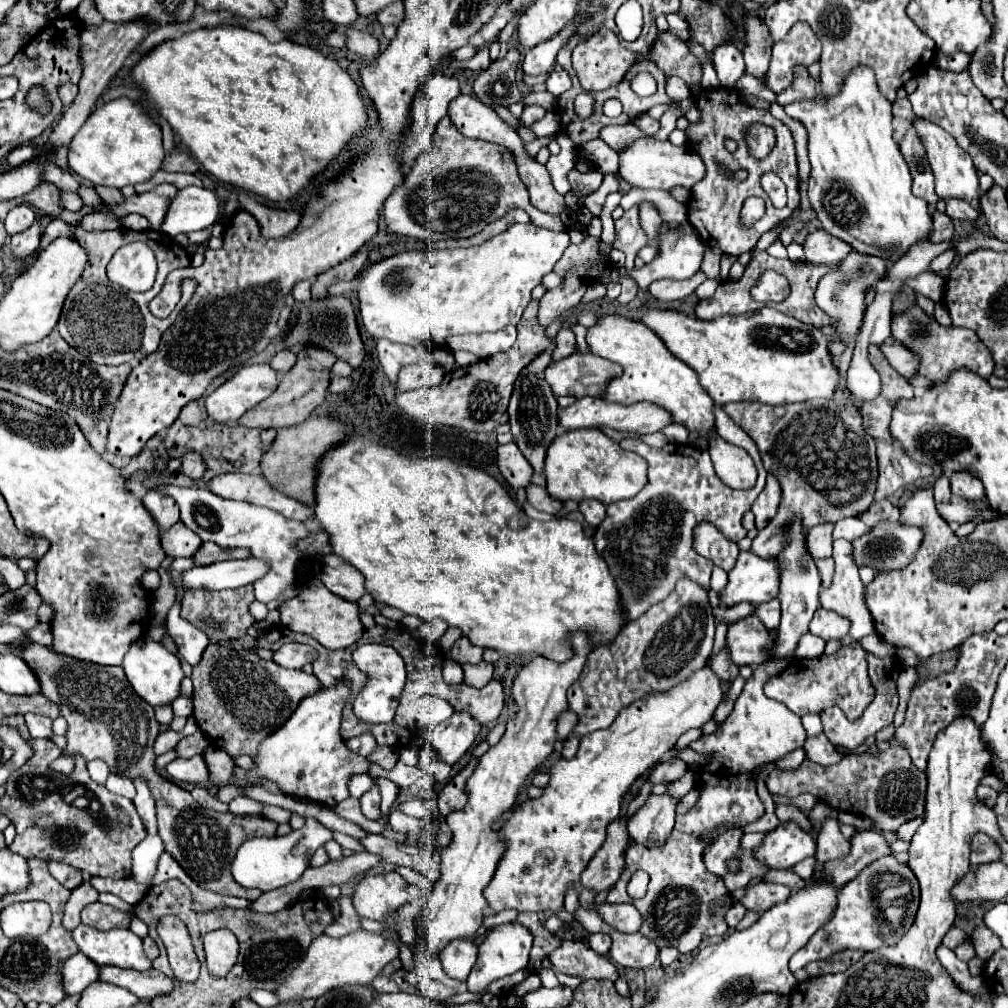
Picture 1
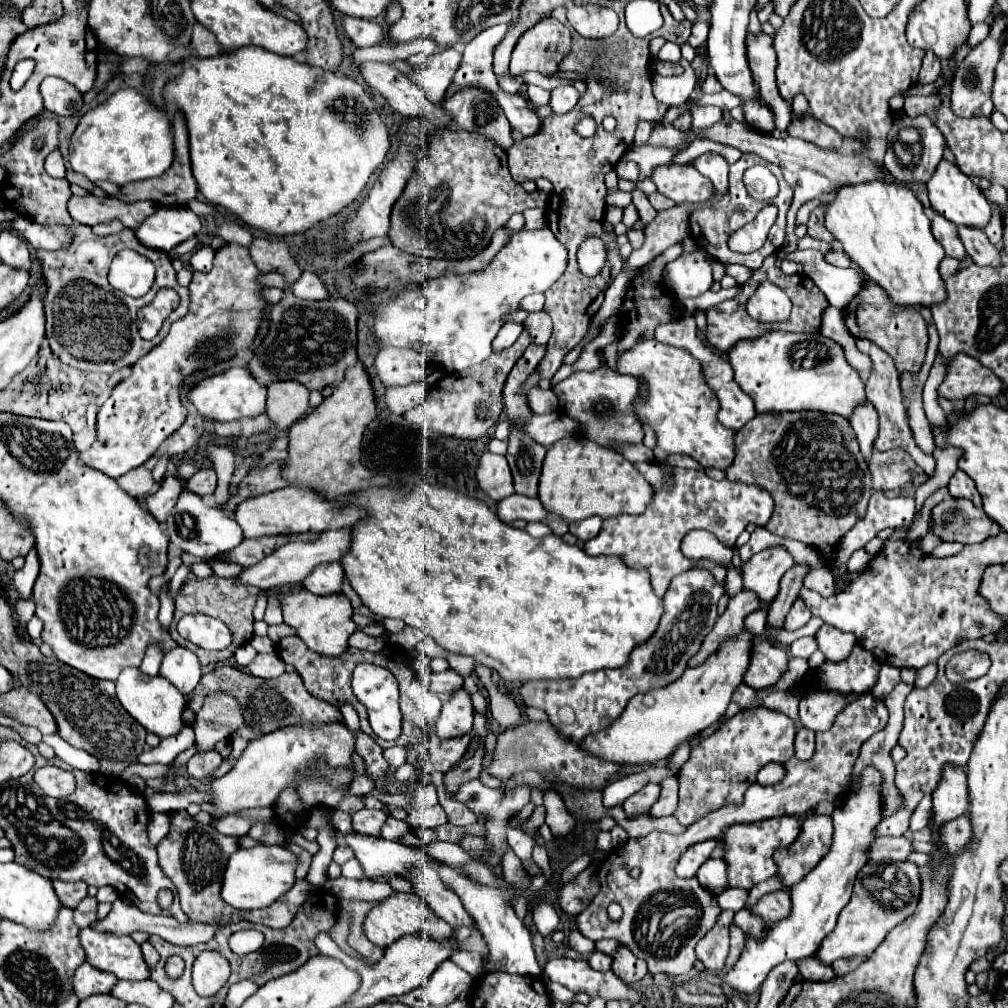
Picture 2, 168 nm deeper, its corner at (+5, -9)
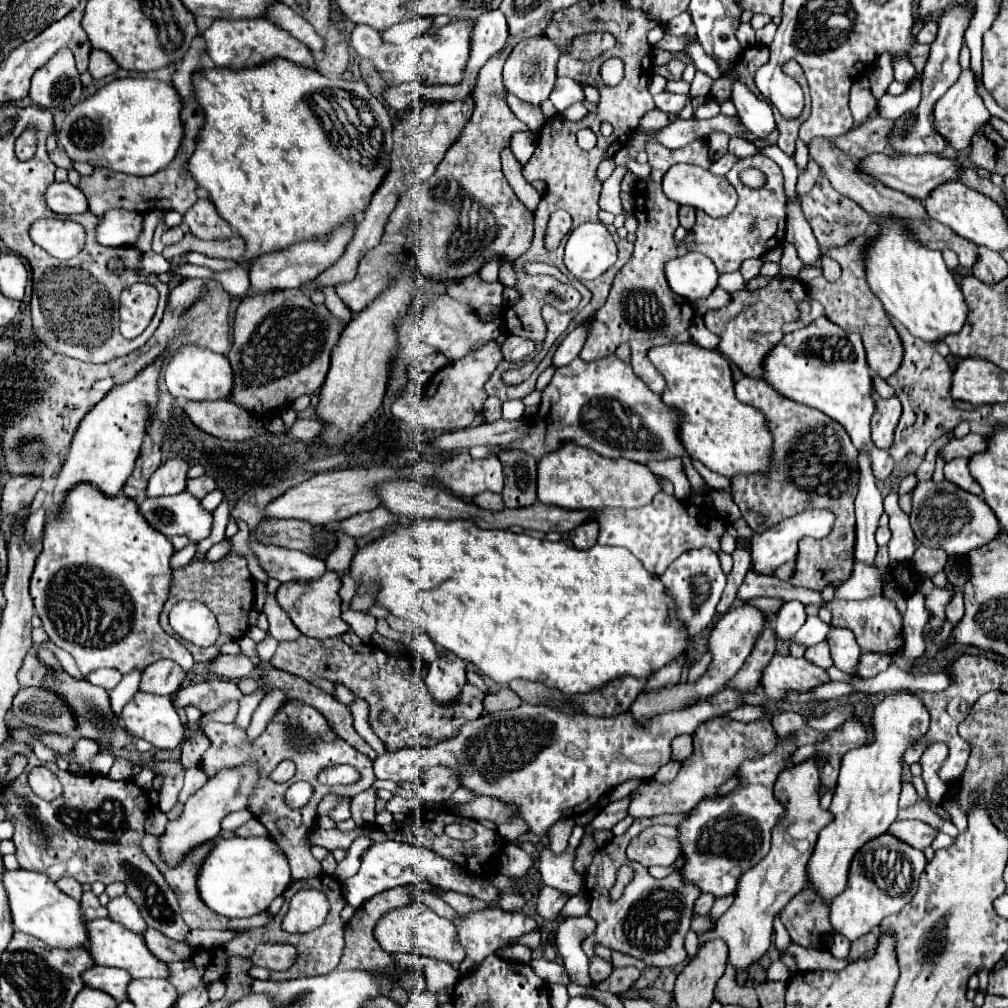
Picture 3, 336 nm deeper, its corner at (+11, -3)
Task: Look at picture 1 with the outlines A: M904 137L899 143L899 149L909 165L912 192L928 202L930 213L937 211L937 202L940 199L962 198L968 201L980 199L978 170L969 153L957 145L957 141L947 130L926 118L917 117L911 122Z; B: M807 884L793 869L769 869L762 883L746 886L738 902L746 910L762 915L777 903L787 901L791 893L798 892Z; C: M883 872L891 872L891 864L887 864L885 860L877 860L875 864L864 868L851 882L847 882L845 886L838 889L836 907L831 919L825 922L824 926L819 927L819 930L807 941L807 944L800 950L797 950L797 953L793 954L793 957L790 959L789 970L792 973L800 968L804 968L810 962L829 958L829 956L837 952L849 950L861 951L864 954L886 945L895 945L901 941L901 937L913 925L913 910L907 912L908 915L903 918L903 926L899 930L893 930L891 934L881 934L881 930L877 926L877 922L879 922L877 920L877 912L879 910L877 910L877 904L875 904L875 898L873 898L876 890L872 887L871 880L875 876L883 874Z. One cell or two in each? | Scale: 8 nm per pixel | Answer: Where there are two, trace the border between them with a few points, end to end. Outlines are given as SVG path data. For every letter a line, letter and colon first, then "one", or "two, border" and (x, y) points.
A: two, border (910, 127), (919, 136), (923, 144), (933, 175), (933, 186), (939, 199)
B: two, border (764, 881), (783, 883), (792, 892)
C: one

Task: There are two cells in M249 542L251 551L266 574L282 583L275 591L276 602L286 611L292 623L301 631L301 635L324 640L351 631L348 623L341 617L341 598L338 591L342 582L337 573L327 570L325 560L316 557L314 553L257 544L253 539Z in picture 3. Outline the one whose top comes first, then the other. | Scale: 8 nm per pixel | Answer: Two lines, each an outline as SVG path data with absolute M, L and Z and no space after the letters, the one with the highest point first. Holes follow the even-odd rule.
M253 539L249 542L262 569L281 583L316 581L327 571L325 560L316 557L314 553L257 544Z
M327 570L324 576L316 581L282 583L275 591L275 598L281 609L292 619L292 623L301 631L301 635L318 640L330 639L351 631L348 623L341 617L341 598L338 592L341 585L339 575Z

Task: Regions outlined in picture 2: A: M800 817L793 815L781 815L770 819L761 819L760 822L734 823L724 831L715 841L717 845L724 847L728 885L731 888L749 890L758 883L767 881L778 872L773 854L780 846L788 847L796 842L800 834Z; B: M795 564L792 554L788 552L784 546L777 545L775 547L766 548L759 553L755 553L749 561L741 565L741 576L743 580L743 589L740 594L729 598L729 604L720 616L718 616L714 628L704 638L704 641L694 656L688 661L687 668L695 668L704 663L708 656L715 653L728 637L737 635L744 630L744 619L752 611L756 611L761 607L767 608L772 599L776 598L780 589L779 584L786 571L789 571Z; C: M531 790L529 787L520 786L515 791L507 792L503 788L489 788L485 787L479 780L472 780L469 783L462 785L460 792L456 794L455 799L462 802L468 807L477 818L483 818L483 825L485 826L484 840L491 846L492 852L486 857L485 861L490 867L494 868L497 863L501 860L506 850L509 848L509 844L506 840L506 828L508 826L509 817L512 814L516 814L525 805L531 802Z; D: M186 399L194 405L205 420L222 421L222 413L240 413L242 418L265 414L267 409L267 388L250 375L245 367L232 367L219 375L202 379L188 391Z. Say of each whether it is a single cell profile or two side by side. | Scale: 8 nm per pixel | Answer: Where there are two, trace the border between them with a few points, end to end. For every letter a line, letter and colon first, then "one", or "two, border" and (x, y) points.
A: one
B: two, border (743, 589), (751, 591), (759, 599), (761, 606)
C: one
D: one

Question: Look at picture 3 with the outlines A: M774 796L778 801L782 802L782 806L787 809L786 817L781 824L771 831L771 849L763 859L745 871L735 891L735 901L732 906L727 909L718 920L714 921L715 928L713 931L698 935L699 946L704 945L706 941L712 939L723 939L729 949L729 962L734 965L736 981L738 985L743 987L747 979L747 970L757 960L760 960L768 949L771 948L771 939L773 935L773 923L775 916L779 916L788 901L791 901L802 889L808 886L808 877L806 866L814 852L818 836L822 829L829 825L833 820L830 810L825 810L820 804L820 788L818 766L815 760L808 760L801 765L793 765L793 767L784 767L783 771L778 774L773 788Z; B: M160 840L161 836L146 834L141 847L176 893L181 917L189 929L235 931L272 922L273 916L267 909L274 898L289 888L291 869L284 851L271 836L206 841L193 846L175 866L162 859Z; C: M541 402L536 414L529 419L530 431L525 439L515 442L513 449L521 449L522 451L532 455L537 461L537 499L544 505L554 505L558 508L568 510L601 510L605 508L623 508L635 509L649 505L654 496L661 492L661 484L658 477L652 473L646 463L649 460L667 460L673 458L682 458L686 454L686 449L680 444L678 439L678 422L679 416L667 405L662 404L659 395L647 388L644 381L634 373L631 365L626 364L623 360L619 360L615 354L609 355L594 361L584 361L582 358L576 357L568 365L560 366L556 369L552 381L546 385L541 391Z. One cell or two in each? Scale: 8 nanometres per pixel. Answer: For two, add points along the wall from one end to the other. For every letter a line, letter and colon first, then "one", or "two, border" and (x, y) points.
A: one
B: two, border (216, 839), (197, 875), (201, 900), (209, 908), (229, 917), (247, 917), (266, 910)
C: two, border (539, 462), (546, 452), (564, 441), (572, 441), (609, 458), (621, 457), (645, 464)

